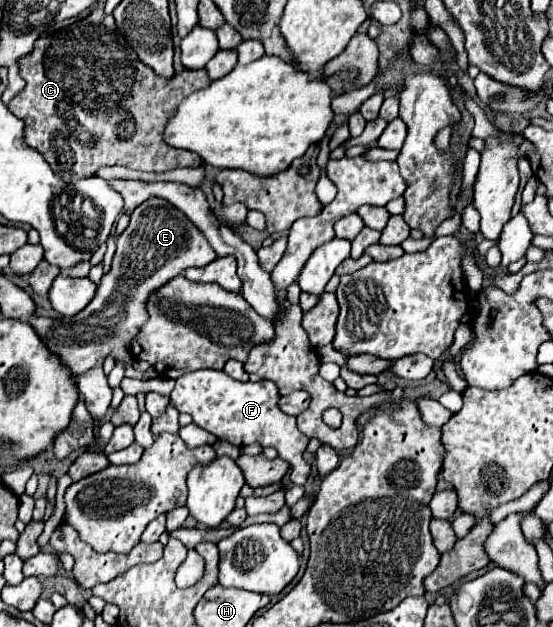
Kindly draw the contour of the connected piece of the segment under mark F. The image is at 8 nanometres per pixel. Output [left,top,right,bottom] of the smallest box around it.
[170,369,310,485]

